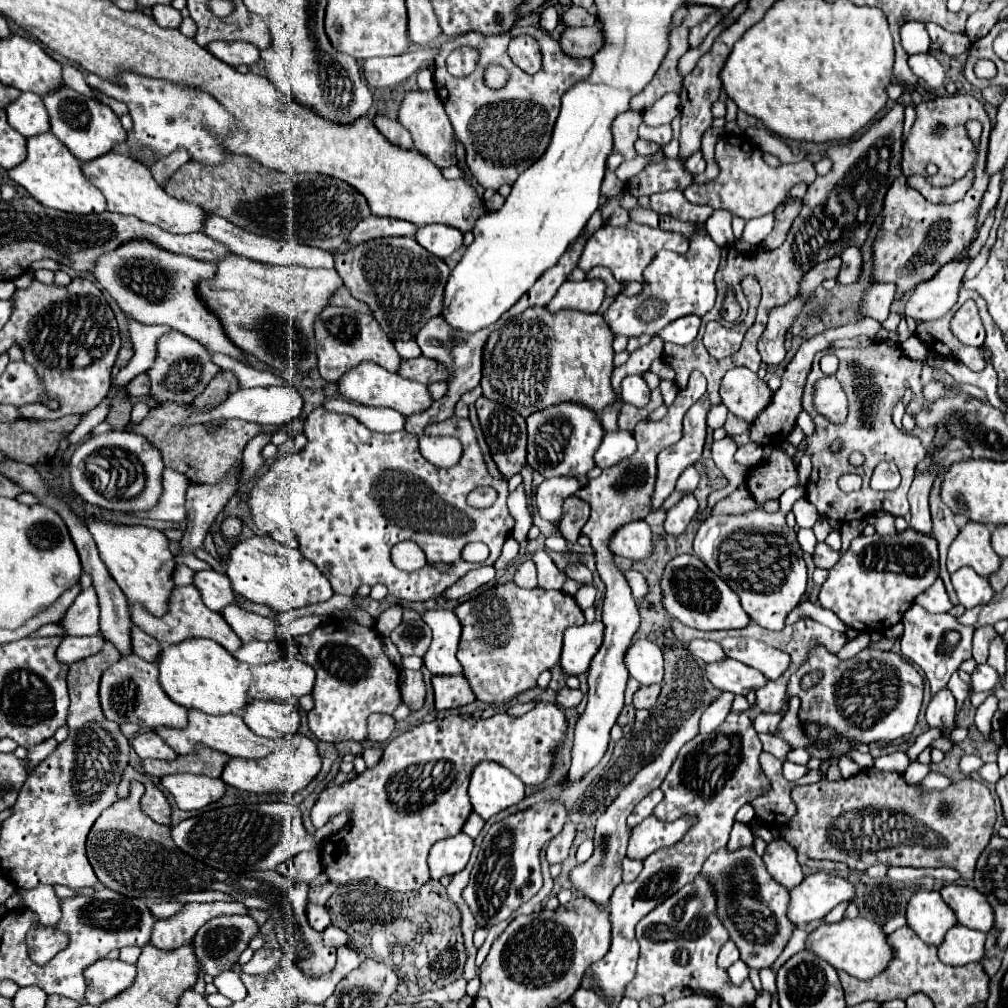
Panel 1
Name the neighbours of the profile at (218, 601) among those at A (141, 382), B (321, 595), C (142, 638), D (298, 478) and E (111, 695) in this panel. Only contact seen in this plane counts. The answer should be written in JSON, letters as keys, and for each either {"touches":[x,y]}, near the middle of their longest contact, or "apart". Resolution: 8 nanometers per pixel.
{"A":"apart","B":{"touches":[231,583]},"C":"apart","D":"apart","E":"apart"}

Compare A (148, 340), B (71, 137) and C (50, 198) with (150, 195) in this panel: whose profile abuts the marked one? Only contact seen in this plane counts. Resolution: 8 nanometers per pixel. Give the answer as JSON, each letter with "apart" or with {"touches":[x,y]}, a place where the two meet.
{"A":"apart","B":{"touches":[98,156]},"C":{"touches":[95,186]}}

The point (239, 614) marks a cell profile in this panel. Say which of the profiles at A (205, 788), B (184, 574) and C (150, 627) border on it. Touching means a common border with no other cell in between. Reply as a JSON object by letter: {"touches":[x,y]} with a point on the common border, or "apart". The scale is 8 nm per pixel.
{"A":"apart","B":"apart","C":{"touches":[231,627]}}

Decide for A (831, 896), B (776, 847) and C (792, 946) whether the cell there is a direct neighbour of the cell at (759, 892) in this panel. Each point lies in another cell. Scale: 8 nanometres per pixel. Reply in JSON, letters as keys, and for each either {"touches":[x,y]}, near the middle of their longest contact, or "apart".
{"A":{"touches":[787,911]},"B":{"touches":[773,877]},"C":{"touches":[784,947]}}

